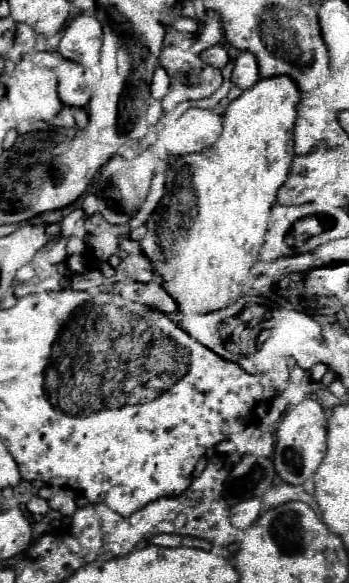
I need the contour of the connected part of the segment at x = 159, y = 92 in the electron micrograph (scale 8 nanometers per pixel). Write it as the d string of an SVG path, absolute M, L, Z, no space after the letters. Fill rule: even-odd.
M156 68L154 78L152 78L152 98L162 100L166 96L166 92L168 92L168 86L170 86L170 82L168 82L166 72L162 68Z

